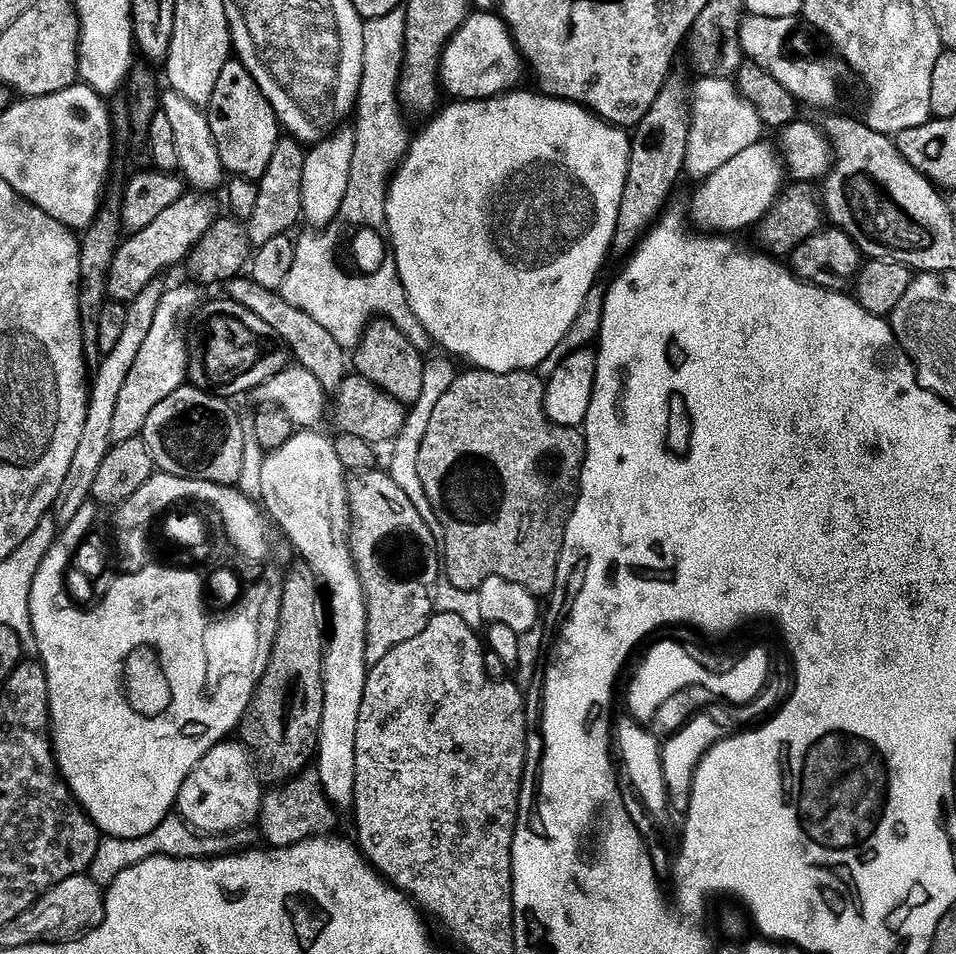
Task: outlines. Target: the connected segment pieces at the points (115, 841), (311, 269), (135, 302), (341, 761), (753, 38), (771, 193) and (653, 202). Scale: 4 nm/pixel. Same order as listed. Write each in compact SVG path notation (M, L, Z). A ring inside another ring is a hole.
M169 814L162 818L162 822L158 822L158 826L154 826L138 838L105 835L98 842L98 850L94 850L94 858L86 874L94 883L107 886L118 874L122 874L122 870L126 870L126 866L134 866L134 862L142 862L148 856L177 856L178 858L219 856L225 851L224 844L220 840L223 839L191 828L185 820L180 819L179 815Z
M338 211L327 226L319 230L305 231L300 237L295 237L292 266L278 289L283 299L319 322L322 328L326 328L345 350L356 346L365 325L375 318L394 321L395 325L406 334L411 345L421 352L426 352L429 346L432 346L431 336L418 322L416 315L409 310L408 300L405 298L405 292L402 290L400 279L397 276L396 264L388 256L388 246L381 231L372 228L368 222L342 220ZM338 264L380 264L380 269L370 274L350 274L344 272Z
M155 277L144 285L142 290L136 294L126 305L124 327L120 333L118 341L112 350L103 353L99 365L94 369L91 377L86 418L83 420L81 435L78 438L77 447L73 457L70 458L70 465L66 470L66 475L62 478L61 489L55 495L55 501L51 506L52 518L58 522L57 525L68 524L70 518L87 503L91 497L91 490L94 477L98 467L101 466L103 458L111 445L109 438L111 415L114 414L115 399L118 398L118 391L125 382L126 373L130 370L130 365L134 362L134 357L138 354L138 349L142 346L142 341L146 338L146 333L150 330L151 319L154 318L154 310L161 300L166 284L161 281L161 277Z
M293 431L288 440L265 455L260 500L270 520L272 515L271 523L284 531L285 538L304 559L301 561L312 569L326 589L330 635L324 650L324 689L320 726L316 729L314 770L319 774L328 803L348 806L352 803L354 786L354 726L358 726L358 706L362 706L366 675L366 606L356 563L348 549L350 517L348 491L344 485L346 473L334 455L331 439L316 431Z
M747 13L739 24L740 51L747 59L777 78L797 101L826 108L838 96L838 76L844 66L835 57L823 59L820 56L811 56L814 44L808 36L809 29L800 27L800 24L802 25L802 20L799 15L768 16Z
M761 138L703 177L690 202L689 221L703 231L718 234L730 234L755 225L767 213L784 186L784 164L775 151L774 144L772 146Z
M670 74L664 80L663 88L658 92L658 97L651 103L650 109L634 126L629 139L629 156L627 178L624 180L622 198L619 200L618 214L615 220L614 238L612 239L611 253L613 255L627 255L634 248L640 237L648 230L649 226L663 211L664 202L667 200L678 176L683 173L686 142L689 136L689 111L688 94L683 80Z

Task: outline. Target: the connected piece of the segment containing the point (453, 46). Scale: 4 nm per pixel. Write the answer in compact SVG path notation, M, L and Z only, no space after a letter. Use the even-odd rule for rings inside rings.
M475 9L445 43L438 62L437 78L439 85L453 99L484 100L511 91L517 85L516 76L523 72L526 72L523 57L512 36L502 30L499 13Z

